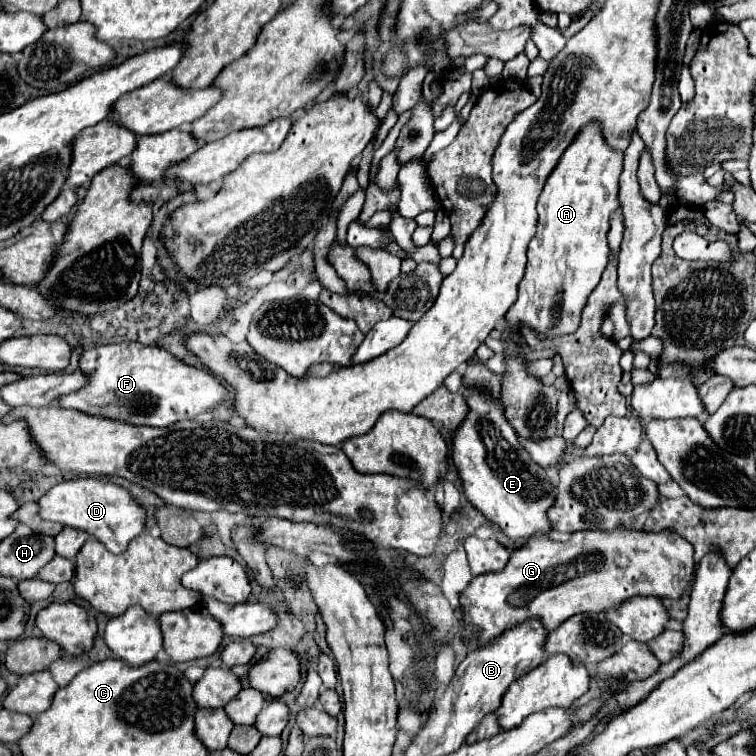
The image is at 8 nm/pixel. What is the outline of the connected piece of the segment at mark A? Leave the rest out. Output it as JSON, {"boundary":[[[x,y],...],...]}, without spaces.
{"boundary":[[[583,125],[579,137],[563,151],[559,165],[547,177],[547,185],[537,201],[537,233],[529,243],[527,251],[527,267],[525,275],[519,283],[519,295],[515,305],[507,311],[505,319],[513,327],[521,327],[521,323],[529,323],[535,331],[547,335],[563,335],[573,333],[581,319],[581,309],[589,297],[589,293],[597,287],[601,273],[609,259],[609,217],[615,209],[619,209],[619,175],[623,169],[623,153],[611,149],[607,141],[603,141],[603,133],[599,133],[599,125]]]}

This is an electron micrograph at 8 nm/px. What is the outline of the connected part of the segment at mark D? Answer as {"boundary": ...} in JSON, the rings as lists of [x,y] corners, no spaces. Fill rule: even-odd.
{"boundary":[[[73,479],[51,487],[39,499],[39,517],[43,521],[61,523],[63,527],[85,531],[89,537],[103,543],[111,553],[123,553],[127,543],[143,531],[145,511],[131,499],[131,495],[109,481]]]}

